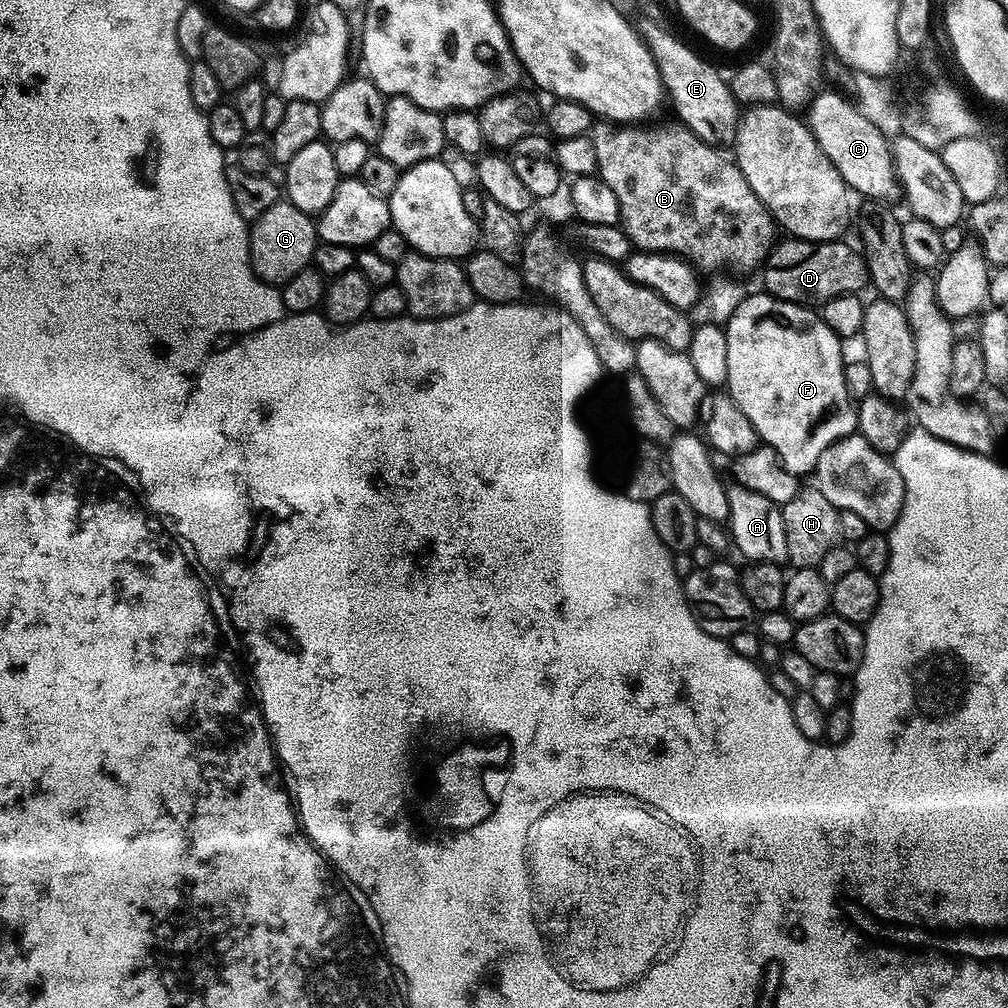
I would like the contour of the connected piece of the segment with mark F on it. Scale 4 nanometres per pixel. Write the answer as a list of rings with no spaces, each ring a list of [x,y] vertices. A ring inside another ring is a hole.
[[[748,294],[724,328],[726,391],[738,410],[750,418],[750,426],[754,426],[761,441],[776,451],[782,466],[797,478],[804,478],[807,472],[808,475],[815,473],[822,450],[857,431],[857,405],[848,397],[848,384],[844,381],[844,356],[840,353],[842,340],[830,326],[826,326],[819,311],[789,300],[779,300],[777,296],[759,295]]]

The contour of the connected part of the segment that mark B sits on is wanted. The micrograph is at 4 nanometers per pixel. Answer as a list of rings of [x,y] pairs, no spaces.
[[[596,122],[590,133],[598,153],[597,173],[618,198],[620,224],[633,249],[675,254],[700,270],[724,270],[727,264],[757,267],[774,243],[774,221],[758,194],[750,190],[750,182],[746,182],[735,159],[727,160],[719,147],[699,140],[689,128],[675,126],[650,132],[644,127]]]

